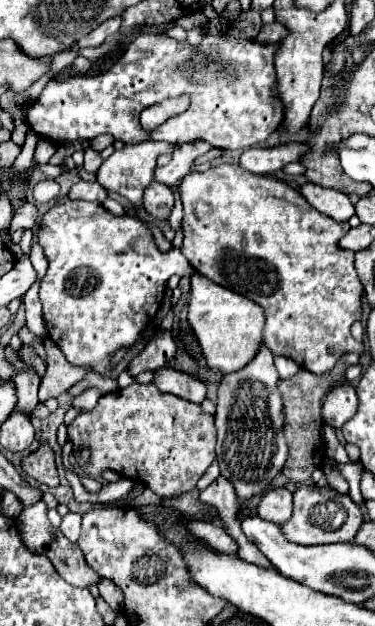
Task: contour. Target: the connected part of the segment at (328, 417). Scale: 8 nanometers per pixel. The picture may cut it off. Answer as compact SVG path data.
M352 384L336 386L324 398L324 406L322 406L324 424L332 426L334 430L342 428L354 416L356 406L358 406L358 398L354 386Z

